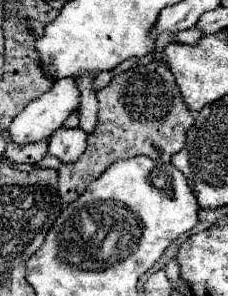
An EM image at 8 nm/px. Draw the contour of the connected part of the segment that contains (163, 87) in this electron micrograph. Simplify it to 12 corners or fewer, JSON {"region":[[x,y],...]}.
{"region":[[165,61],[97,91],[97,127],[59,169],[63,203],[113,161],[169,163],[193,115]]}

